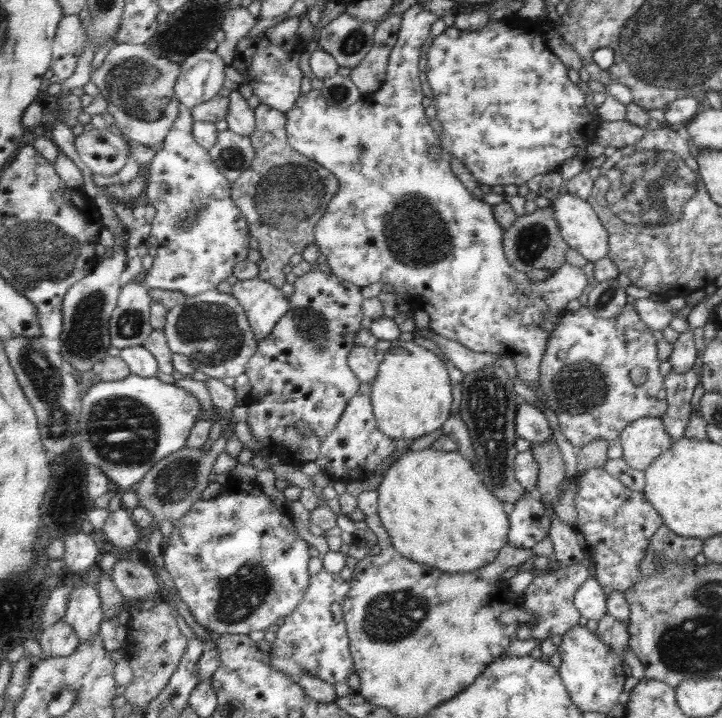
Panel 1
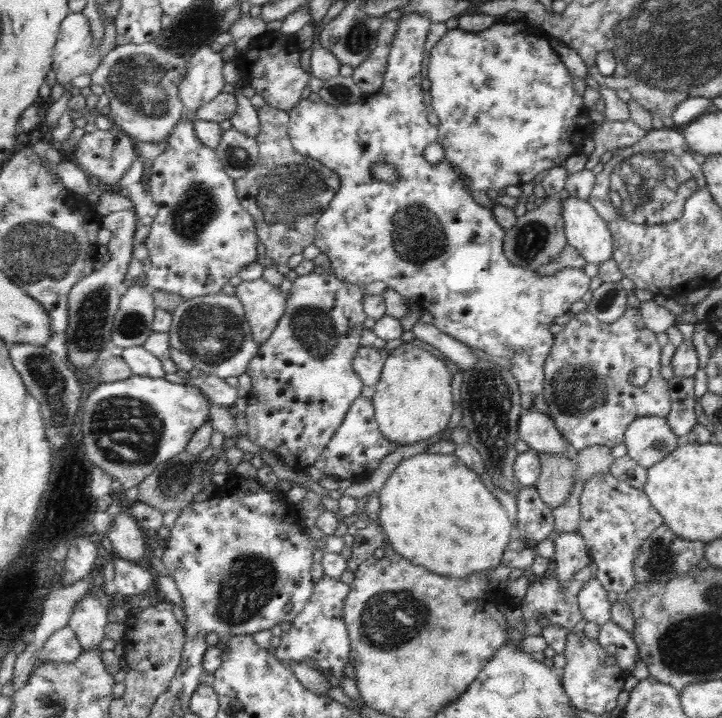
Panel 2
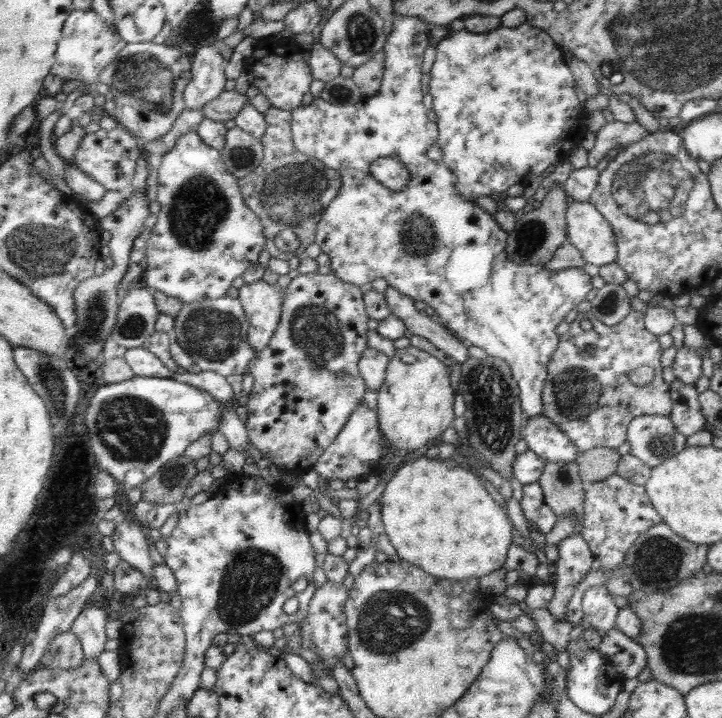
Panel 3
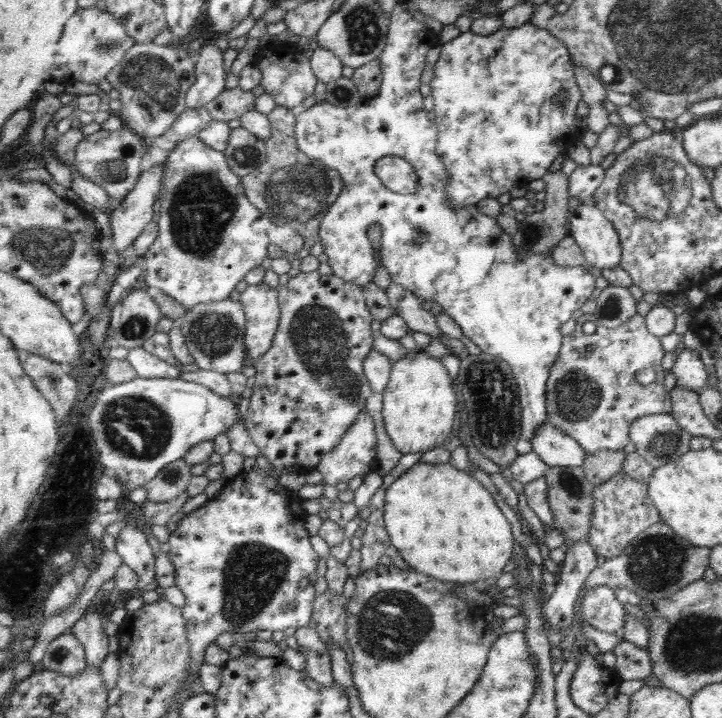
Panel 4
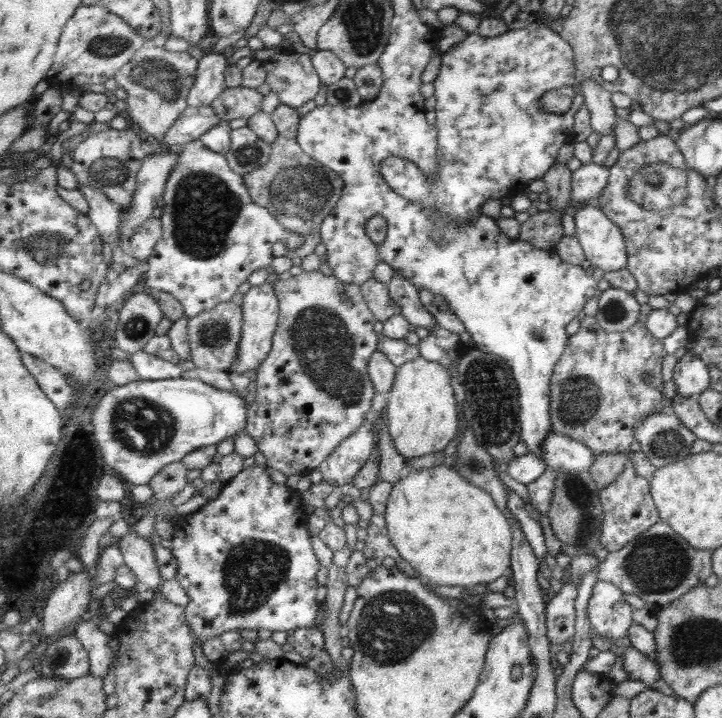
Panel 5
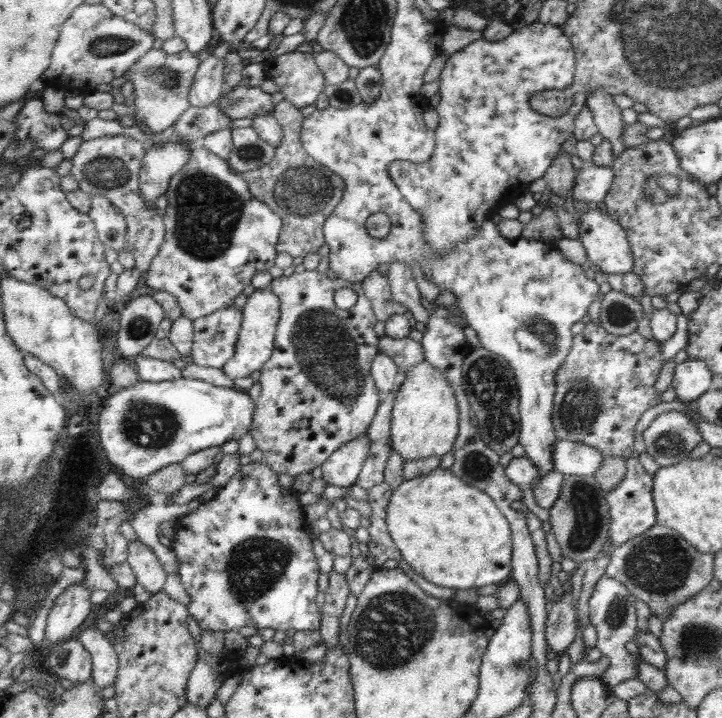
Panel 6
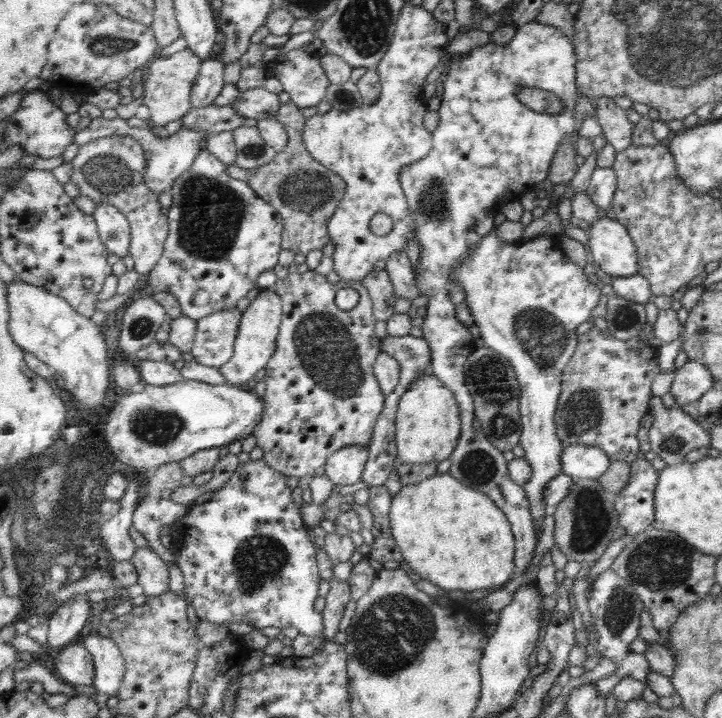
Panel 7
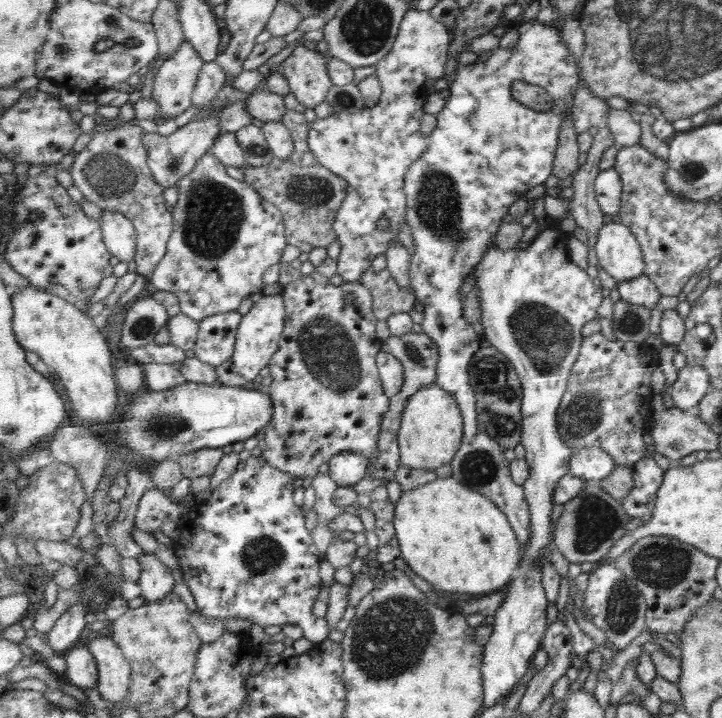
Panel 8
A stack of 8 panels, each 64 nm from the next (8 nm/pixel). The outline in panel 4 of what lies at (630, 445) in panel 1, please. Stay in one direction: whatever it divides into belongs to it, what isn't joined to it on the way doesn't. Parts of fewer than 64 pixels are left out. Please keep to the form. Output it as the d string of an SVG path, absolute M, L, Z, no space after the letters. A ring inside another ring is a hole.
M651 414L631 422L629 440L647 464L661 468L689 452L691 434L685 432L671 414Z

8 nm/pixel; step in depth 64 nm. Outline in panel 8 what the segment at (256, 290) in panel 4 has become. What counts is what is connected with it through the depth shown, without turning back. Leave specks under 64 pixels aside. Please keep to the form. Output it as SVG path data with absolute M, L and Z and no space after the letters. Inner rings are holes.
M263 296L257 304L253 304L249 314L243 316L235 356L217 368L219 386L249 388L253 382L257 382L269 370L271 360L281 350L279 342L283 338L285 328L287 328L287 306L283 296Z

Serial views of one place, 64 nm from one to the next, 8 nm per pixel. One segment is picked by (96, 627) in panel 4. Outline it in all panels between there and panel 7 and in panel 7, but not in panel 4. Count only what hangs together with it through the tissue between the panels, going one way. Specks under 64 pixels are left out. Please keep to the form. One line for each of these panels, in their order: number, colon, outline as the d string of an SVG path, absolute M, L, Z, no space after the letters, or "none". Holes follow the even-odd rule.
5: M93 622L77 624L73 634L79 638L79 642L85 646L85 650L91 656L91 674L105 678L111 664L117 660L117 652L113 652L109 646L111 636L101 632L99 626Z
6: M95 628L81 630L77 640L93 656L93 680L97 688L103 690L107 686L115 686L119 680L119 670L123 668L123 662L119 662L115 646L105 638L103 632Z
7: M99 634L87 636L83 644L95 658L97 676L93 688L97 692L109 694L109 698L119 698L119 690L123 688L127 676L127 658L123 658L123 650L117 648L113 638L105 638Z

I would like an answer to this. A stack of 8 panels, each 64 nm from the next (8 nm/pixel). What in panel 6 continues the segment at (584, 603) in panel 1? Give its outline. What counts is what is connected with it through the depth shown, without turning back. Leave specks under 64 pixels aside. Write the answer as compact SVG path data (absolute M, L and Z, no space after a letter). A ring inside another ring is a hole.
M605 574L595 582L593 592L587 600L589 612L589 624L597 630L597 644L595 648L601 652L601 656L605 656L609 660L609 666L601 678L601 682L605 684L607 690L613 690L619 682L637 678L637 664L643 662L639 656L631 656L625 648L627 642L633 640L635 632L637 632L637 610L635 610L635 600L623 586L621 582L615 582L611 578L607 578Z

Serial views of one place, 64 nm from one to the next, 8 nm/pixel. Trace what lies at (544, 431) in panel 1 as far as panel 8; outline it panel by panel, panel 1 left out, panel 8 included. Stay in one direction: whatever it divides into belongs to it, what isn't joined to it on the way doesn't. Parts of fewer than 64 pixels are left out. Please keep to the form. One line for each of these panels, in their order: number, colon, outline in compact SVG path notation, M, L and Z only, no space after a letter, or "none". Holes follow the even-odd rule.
2: M525 410L525 416L519 424L519 434L537 454L567 458L565 454L567 448L561 432L555 428L555 422L545 414L539 414L535 410Z
3: M543 414L527 420L523 438L545 462L575 462L579 456L579 448Z
4: M545 422L535 438L531 450L547 464L547 468L581 468L587 452L567 434L559 432L551 422Z
5: M551 430L543 440L543 462L553 472L587 472L595 454L581 442L559 436Z
6: M557 440L553 448L553 464L555 472L565 474L565 476L593 476L595 470L601 466L603 456L599 450L579 444L579 442L569 442L569 440Z
7: M569 444L563 448L561 464L563 472L571 478L585 478L585 480L597 480L609 466L609 458L603 450L591 448L591 446L579 446Z
8: M585 448L585 450L577 452L577 454L571 454L567 474L597 484L613 468L615 468L615 462L605 450L601 450L601 448Z

